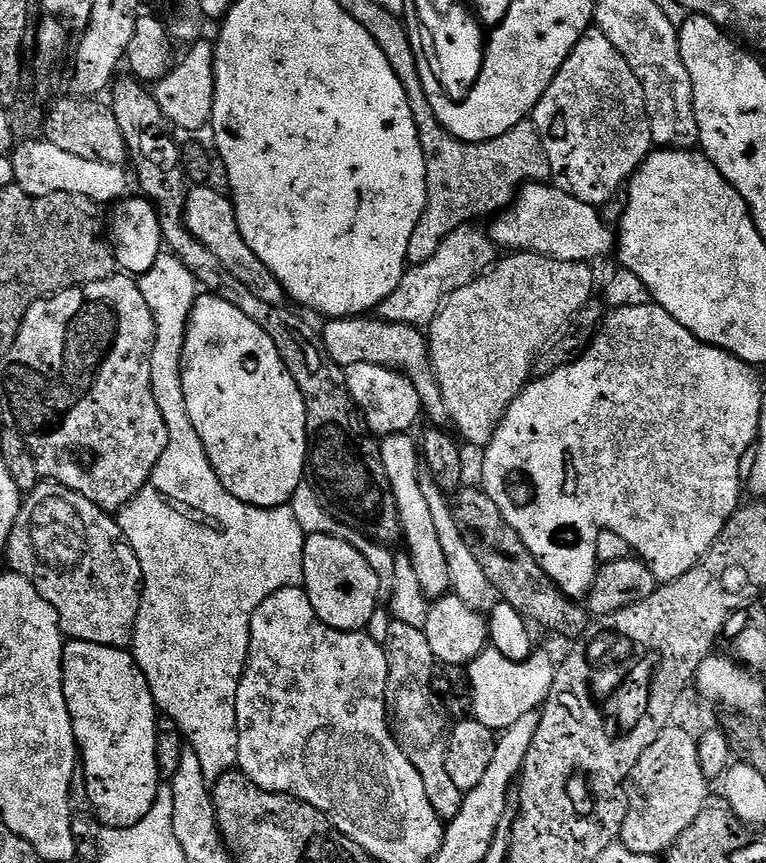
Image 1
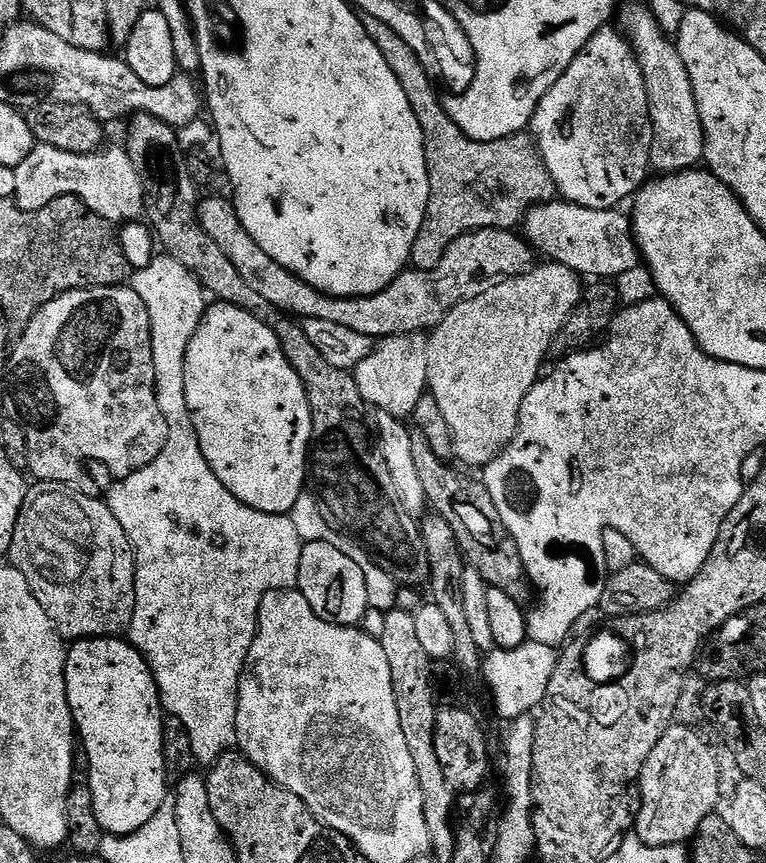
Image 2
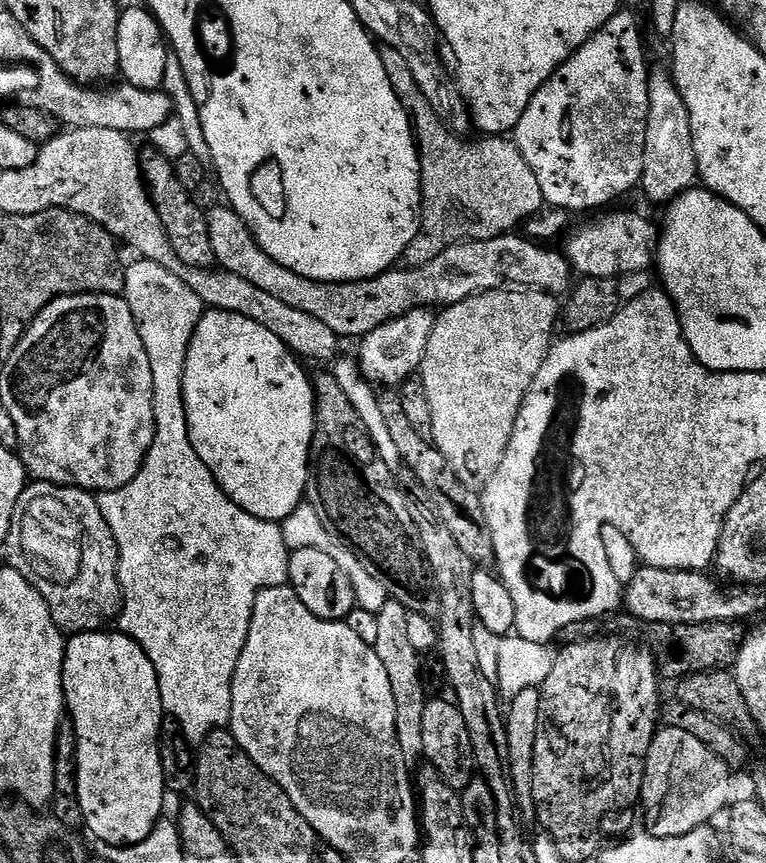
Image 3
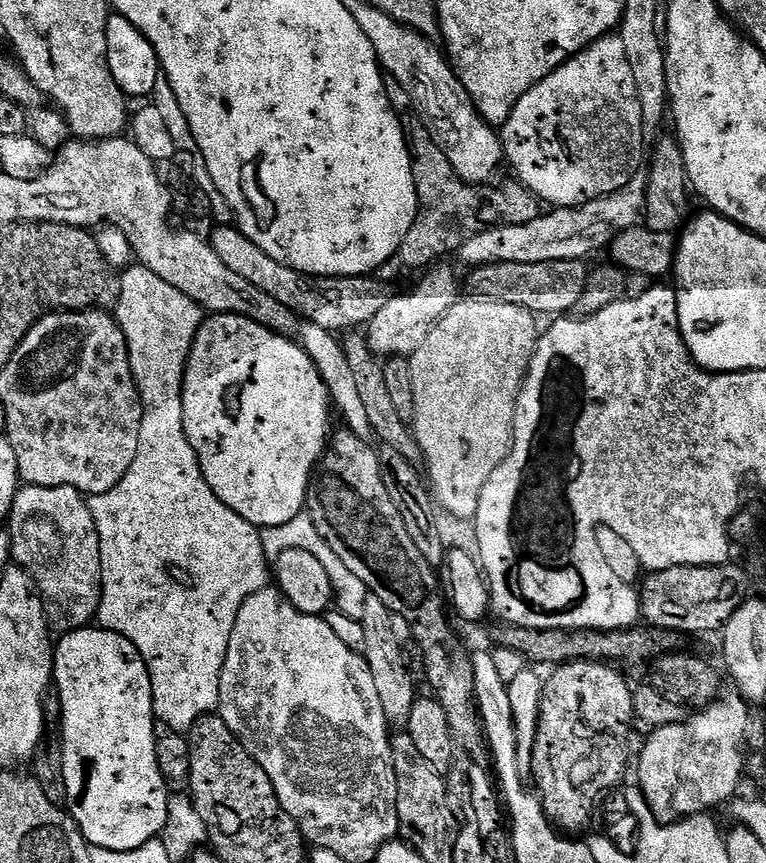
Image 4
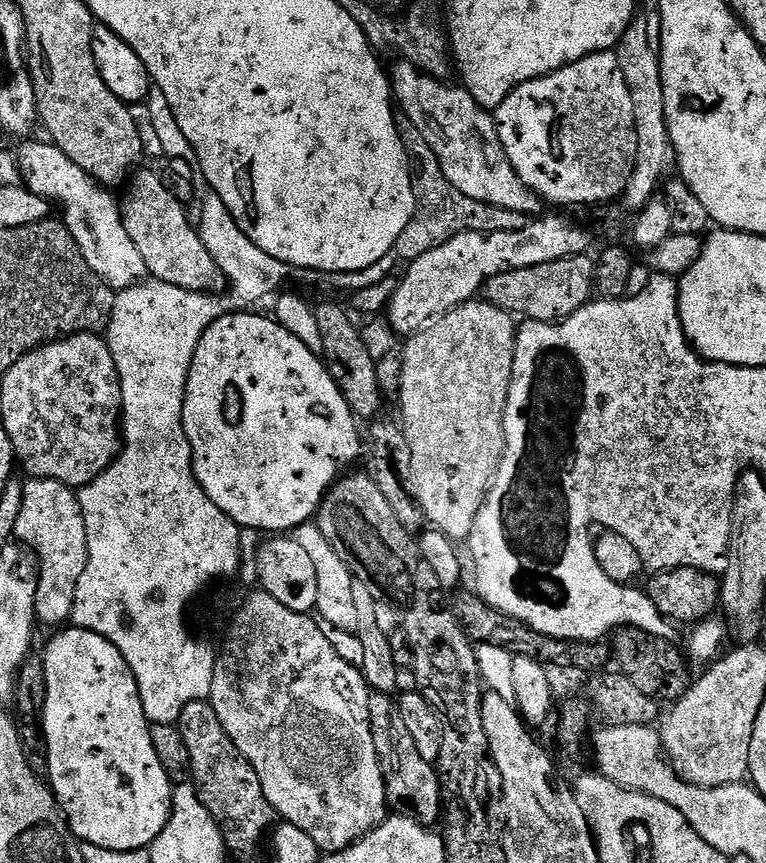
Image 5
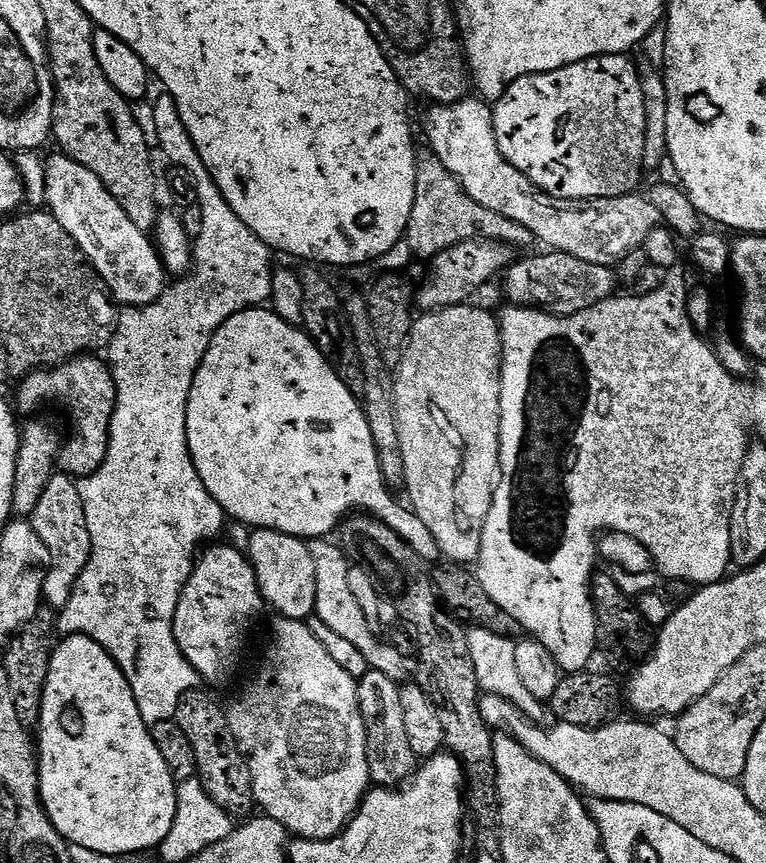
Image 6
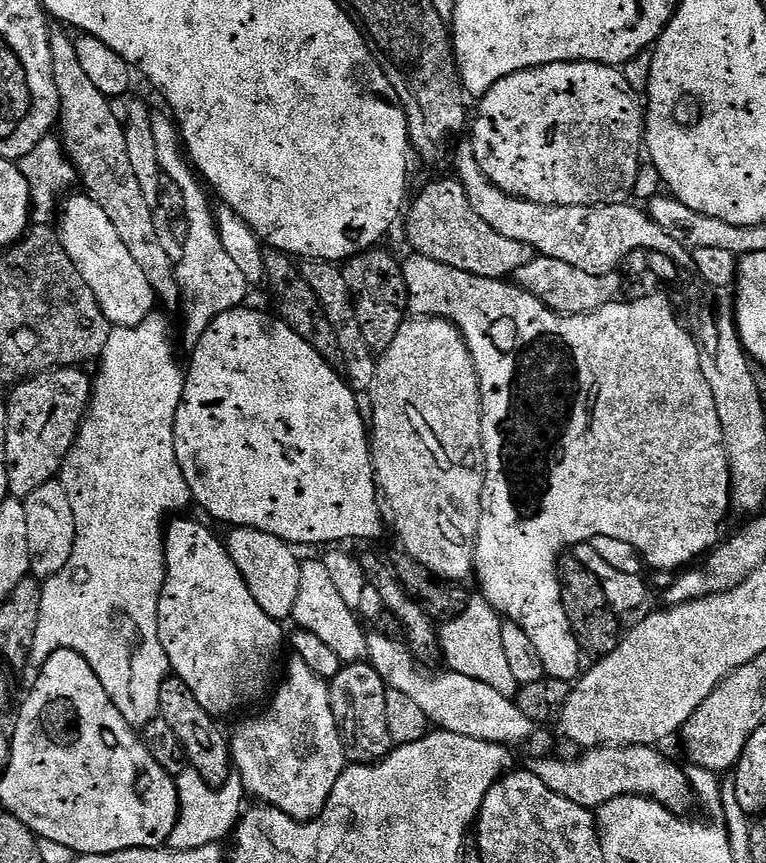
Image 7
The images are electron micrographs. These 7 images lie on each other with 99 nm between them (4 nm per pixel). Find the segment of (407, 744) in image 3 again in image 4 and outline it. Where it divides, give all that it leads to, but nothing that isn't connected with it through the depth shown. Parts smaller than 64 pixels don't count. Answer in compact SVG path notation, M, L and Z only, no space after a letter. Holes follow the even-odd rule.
M375 598L369 599L362 617L364 623L364 648L362 655L367 660L370 670L374 674L374 686L378 686L378 698L382 698L382 706L388 718L388 723L393 729L407 729L410 714L414 710L418 693L408 668L404 665L404 651L394 634L391 620L393 613L383 602Z

